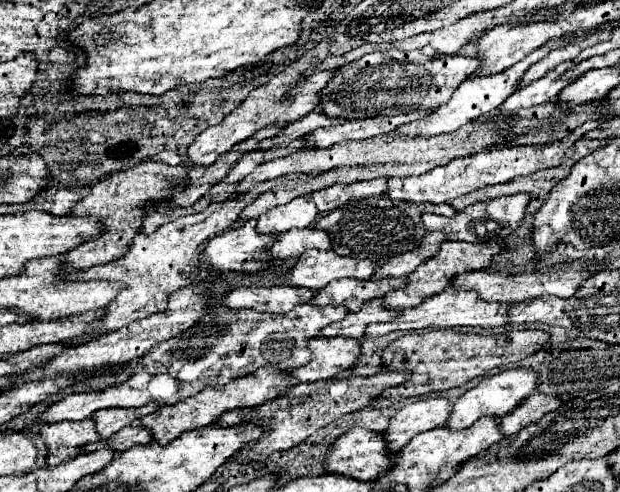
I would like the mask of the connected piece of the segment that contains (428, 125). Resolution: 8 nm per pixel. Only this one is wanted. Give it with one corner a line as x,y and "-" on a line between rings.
559,40
559,42
547,42
545,46
541,46
539,50
531,52
527,58
523,58
521,62
517,62
515,66
511,66
509,70
503,70
503,72
493,74
493,76
467,78
467,80
465,80
465,82
453,92
453,98
451,98
445,106
433,110
431,114
419,118
419,120
415,120
415,122
407,122
405,126
401,126
401,130
393,130
393,134
423,136
423,138
429,138
429,136
437,136
437,134
447,134
447,132
459,130
459,128
465,126
467,122
471,122
471,120
475,120
475,118
479,118
479,116
483,116
483,114
495,110
497,106
501,106
501,104
507,100
507,96
511,96
511,94
517,90
515,86
517,86
519,78
523,76
523,72
525,72
531,64
535,64
537,60
541,60
549,50
559,48
559,46
565,46
565,44
567,44
567,42
563,42
563,40

